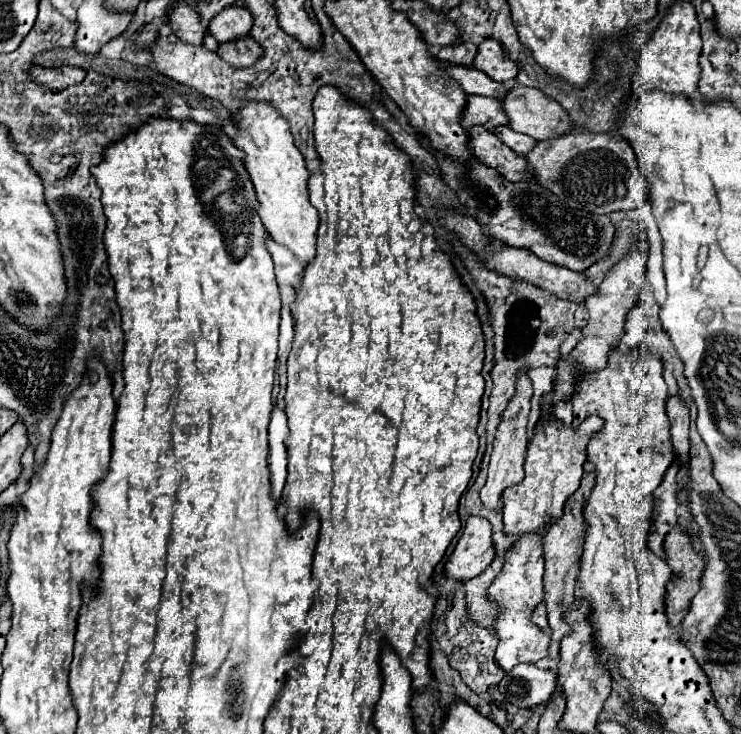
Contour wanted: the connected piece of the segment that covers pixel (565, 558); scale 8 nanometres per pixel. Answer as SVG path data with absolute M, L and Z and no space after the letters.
M585 467L585 475L581 481L581 487L569 497L565 505L563 517L545 531L543 537L543 559L545 559L545 575L543 575L543 587L545 587L545 605L547 605L547 621L551 627L551 643L549 643L549 657L553 661L559 661L559 643L567 633L571 633L571 625L565 621L565 611L571 609L573 597L575 597L575 577L577 577L577 557L581 555L581 537L585 533L585 521L581 513L581 505L585 501L585 495L593 489L593 473L591 467Z

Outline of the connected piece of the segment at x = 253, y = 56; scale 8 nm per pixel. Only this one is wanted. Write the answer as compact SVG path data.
M245 37L239 41L221 43L219 57L237 69L247 69L263 57L263 47L253 37Z

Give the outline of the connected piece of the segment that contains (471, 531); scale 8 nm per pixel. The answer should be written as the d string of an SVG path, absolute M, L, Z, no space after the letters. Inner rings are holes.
M469 517L459 537L453 555L445 563L445 577L455 581L467 581L485 571L495 551L491 541L491 525L487 519Z

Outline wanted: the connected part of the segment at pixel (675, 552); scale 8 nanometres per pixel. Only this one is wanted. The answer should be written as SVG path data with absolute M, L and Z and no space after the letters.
M675 527L665 537L665 555L673 569L665 593L665 615L669 625L677 627L699 589L699 577L705 569L705 559L697 553L693 539L685 535L681 527Z

